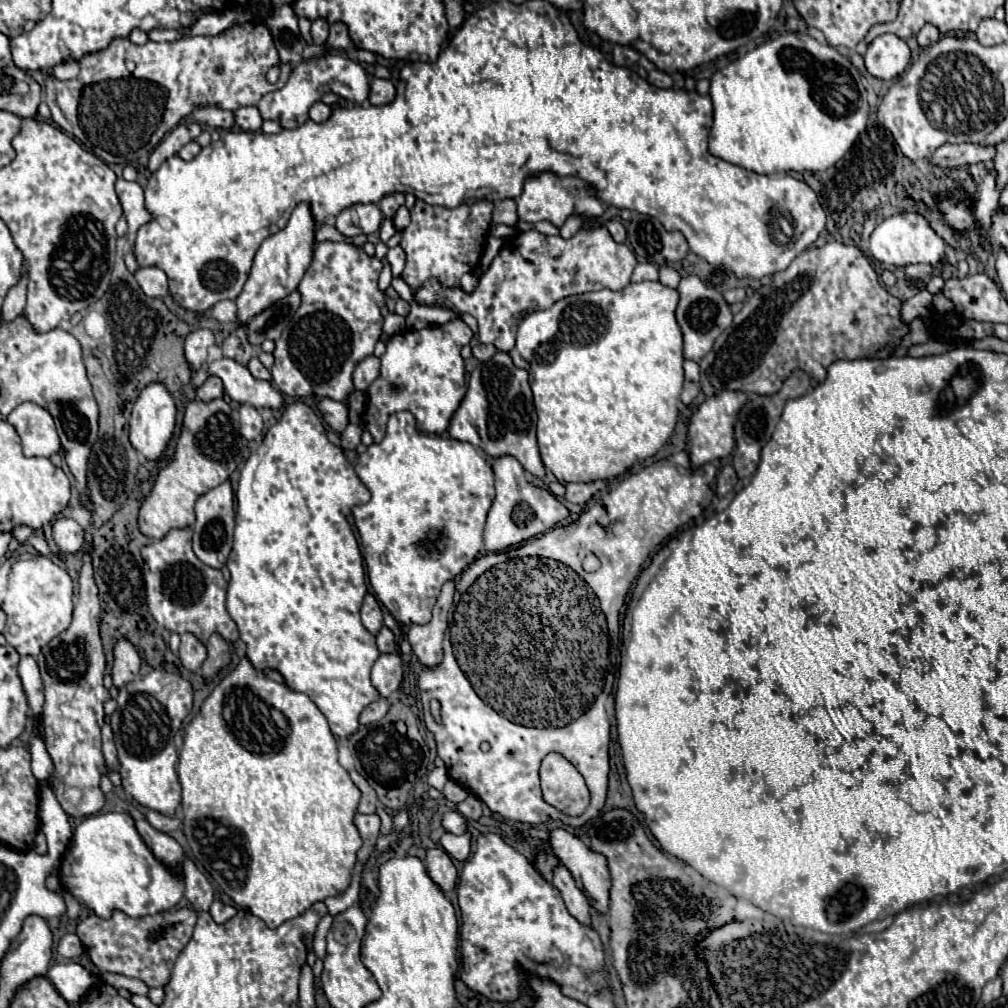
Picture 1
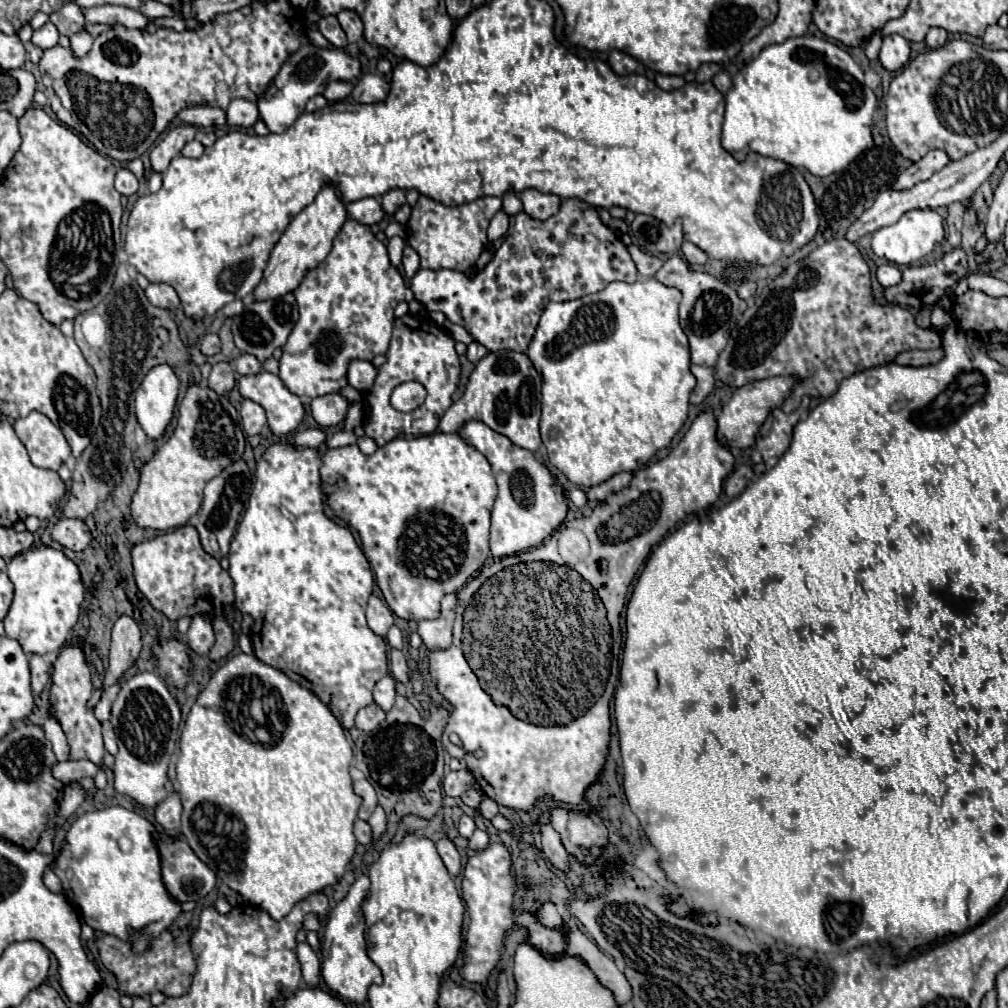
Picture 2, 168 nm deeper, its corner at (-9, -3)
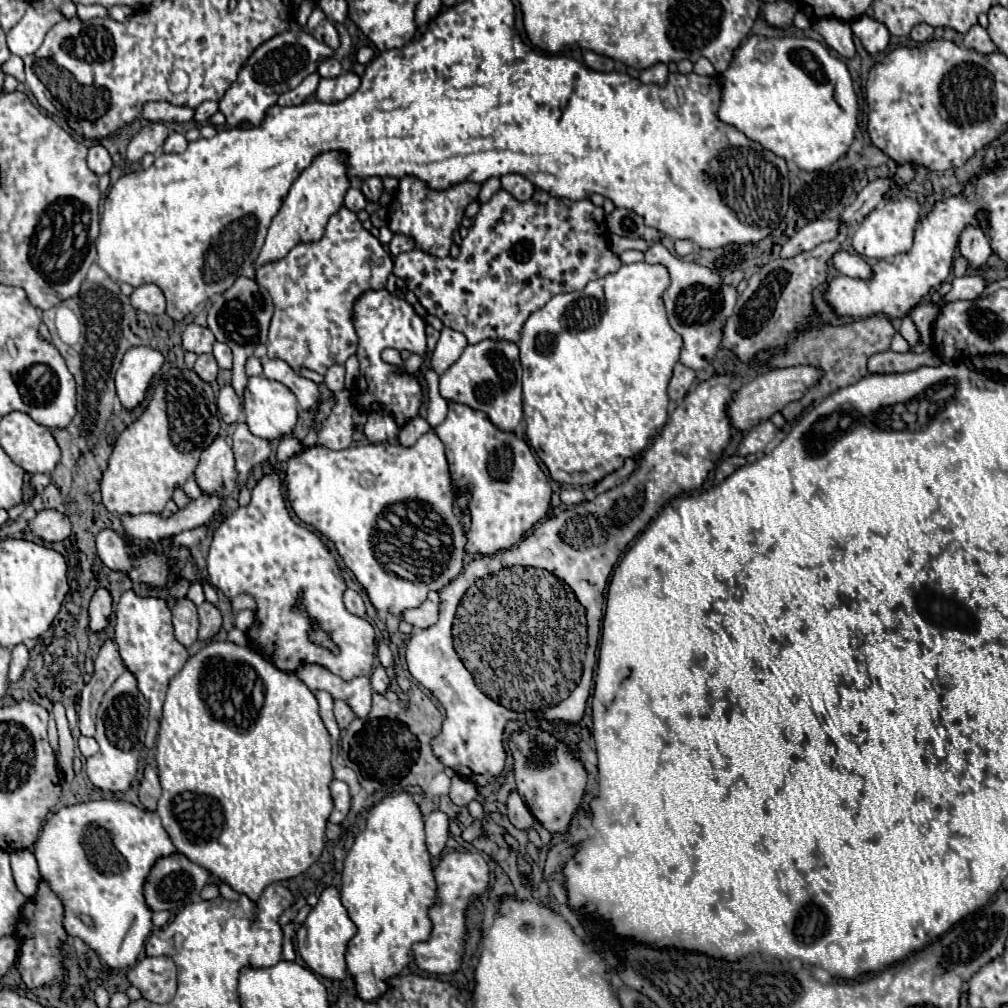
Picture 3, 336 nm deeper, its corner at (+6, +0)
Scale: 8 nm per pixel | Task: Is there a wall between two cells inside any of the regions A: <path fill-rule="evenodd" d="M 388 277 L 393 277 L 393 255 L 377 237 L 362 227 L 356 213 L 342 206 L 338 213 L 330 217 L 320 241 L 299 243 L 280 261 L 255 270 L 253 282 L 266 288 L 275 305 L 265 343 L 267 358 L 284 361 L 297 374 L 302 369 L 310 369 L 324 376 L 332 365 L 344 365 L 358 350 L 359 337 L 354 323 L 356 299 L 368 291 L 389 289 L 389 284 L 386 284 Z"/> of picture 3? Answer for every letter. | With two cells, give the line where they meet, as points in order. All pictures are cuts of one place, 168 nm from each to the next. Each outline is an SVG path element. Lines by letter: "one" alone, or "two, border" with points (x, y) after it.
A: one

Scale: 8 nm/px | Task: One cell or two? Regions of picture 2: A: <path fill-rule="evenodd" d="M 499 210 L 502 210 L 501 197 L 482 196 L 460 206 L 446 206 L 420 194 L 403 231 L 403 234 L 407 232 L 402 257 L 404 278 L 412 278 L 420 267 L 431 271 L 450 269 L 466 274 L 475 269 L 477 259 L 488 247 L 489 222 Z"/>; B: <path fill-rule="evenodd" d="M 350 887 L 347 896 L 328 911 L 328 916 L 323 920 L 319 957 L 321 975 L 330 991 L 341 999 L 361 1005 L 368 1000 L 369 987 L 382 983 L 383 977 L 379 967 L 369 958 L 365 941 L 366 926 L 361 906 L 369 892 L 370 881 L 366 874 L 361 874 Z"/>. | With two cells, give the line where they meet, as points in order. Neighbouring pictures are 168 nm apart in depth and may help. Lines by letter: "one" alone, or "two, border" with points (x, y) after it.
A: two, border (406, 245), (409, 245), (416, 252), (419, 257), (420, 266)
B: one

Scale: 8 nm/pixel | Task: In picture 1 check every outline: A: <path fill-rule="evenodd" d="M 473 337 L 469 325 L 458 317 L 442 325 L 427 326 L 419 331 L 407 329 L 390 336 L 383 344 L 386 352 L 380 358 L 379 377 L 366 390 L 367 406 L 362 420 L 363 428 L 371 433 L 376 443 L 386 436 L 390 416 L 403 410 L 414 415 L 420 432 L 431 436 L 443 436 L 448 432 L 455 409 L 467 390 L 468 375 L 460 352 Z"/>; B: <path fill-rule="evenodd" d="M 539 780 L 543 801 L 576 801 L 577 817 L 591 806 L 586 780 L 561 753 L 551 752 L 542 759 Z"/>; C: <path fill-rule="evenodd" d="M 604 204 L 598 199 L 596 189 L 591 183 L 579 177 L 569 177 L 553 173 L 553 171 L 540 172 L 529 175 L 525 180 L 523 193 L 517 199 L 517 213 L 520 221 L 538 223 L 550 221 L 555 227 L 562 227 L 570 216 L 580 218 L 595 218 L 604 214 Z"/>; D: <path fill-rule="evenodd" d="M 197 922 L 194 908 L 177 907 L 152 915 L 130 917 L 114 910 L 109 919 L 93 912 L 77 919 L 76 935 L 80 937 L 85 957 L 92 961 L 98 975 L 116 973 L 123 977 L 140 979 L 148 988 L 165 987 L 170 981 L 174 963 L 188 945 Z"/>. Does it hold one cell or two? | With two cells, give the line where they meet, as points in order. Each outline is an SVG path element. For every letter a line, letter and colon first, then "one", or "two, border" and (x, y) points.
A: one
B: one
C: one
D: one

